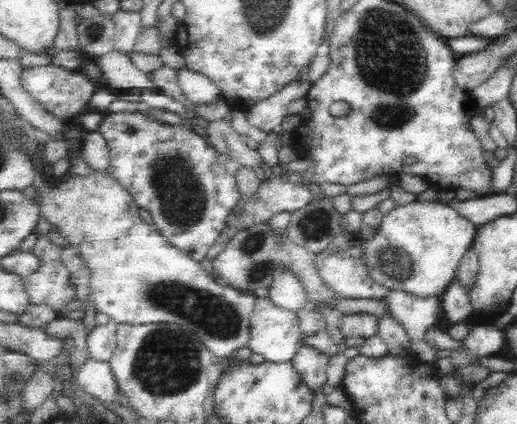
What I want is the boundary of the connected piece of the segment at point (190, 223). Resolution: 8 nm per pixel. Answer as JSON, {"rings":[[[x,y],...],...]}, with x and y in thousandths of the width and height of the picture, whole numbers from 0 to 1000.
{"rings":[[[209,264],[199,271],[190,309],[203,323],[213,354],[207,401],[244,441],[271,491],[290,502],[294,526],[329,578],[342,583],[375,616],[395,611],[400,590],[435,535],[445,493],[464,465],[456,377],[414,354],[395,321],[366,309],[354,290],[333,295],[282,281],[271,264]]]}

